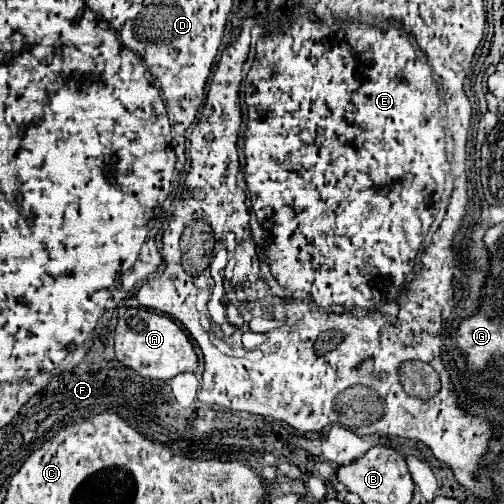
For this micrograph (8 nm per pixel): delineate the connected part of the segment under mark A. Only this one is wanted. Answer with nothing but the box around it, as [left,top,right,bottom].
[114,308,198,380]

